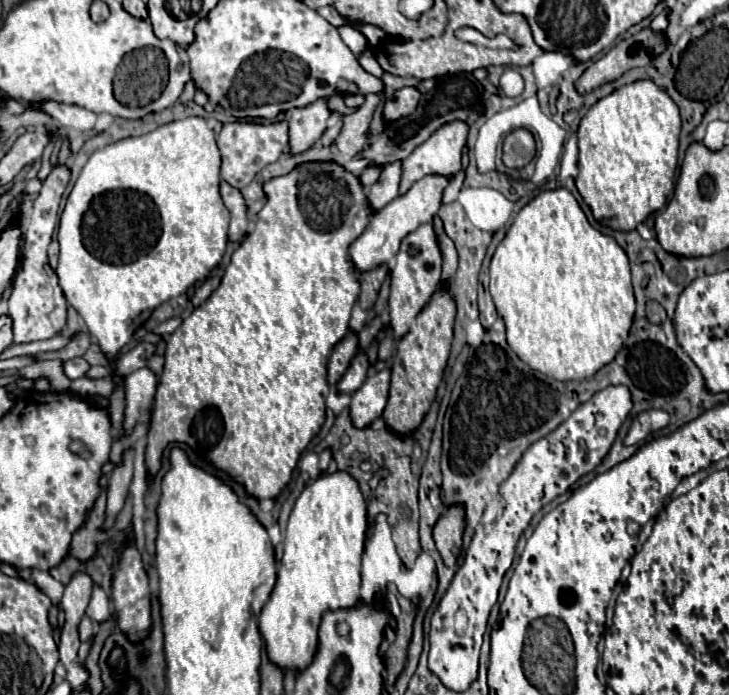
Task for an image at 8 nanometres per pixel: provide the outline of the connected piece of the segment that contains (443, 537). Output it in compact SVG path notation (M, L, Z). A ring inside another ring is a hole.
M459 505L449 507L447 513L437 521L433 529L433 539L437 543L437 551L443 563L453 569L457 565L457 557L461 553L461 535L463 535L463 509Z

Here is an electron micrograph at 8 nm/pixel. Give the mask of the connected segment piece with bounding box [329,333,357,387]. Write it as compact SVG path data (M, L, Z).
M349 333L341 343L337 343L337 347L333 349L329 357L329 385L331 387L335 387L341 375L347 371L355 351L357 351L357 337L353 333Z

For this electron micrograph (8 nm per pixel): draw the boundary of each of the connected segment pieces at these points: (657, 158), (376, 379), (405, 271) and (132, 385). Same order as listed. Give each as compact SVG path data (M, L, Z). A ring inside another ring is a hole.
M639 79L615 89L611 95L599 99L581 119L579 137L579 175L575 179L583 201L591 207L593 217L617 231L631 231L653 211L665 207L675 187L677 149L679 149L681 117L673 99L661 91L651 79Z
M387 369L371 375L355 393L351 401L351 417L355 427L367 427L377 417L383 415L389 397L389 379Z
M423 223L417 231L411 231L399 247L397 263L391 269L391 295L389 295L389 323L395 337L403 337L409 331L411 321L429 301L437 285L441 283L441 251L433 231L433 223Z
M137 369L125 377L125 429L131 431L139 415L145 413L155 397L157 375L149 369Z

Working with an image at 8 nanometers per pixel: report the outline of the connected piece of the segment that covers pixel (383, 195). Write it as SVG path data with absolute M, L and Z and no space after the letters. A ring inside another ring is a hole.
M401 161L389 163L389 167L381 171L379 181L369 187L367 195L373 211L381 209L383 205L387 205L399 195L399 183L401 183Z

